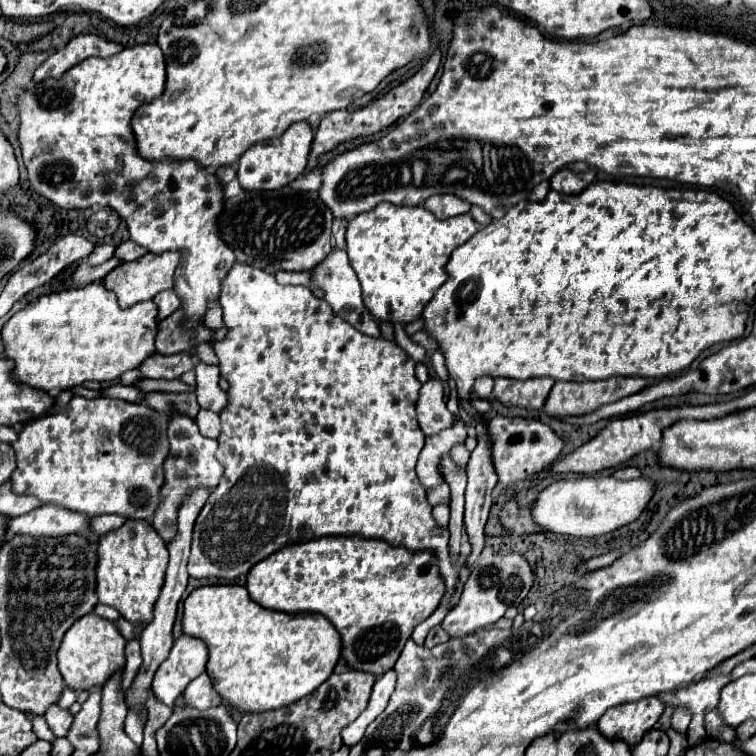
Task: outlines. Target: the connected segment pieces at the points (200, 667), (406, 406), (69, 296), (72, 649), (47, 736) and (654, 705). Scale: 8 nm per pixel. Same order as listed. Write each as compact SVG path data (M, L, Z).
M182 634L174 642L170 656L156 670L152 682L154 696L166 706L172 706L186 686L206 670L206 660L208 646L202 640Z
M234 262L228 274L222 280L222 292L218 296L218 302L224 310L224 326L228 330L226 338L222 342L216 342L214 350L220 358L220 374L230 382L230 404L222 410L222 434L218 436L218 458L224 466L224 474L220 478L220 484L210 492L208 502L200 510L200 516L194 524L194 540L192 540L192 554L188 562L188 574L194 578L224 578L234 580L240 576L246 576L252 566L280 550L282 546L296 544L296 542L310 542L314 538L322 536L350 536L350 534L362 534L366 538L380 538L394 546L404 544L408 550L432 550L440 562L440 574L446 578L446 594L442 598L442 606L422 624L414 628L412 640L420 646L424 646L426 634L430 628L438 626L444 616L448 614L448 600L454 592L454 584L458 582L462 570L464 570L464 556L458 558L458 562L452 566L450 554L448 554L448 530L438 526L432 518L432 506L426 502L426 488L420 486L420 480L416 478L416 460L424 446L424 434L416 420L416 402L420 392L420 382L414 376L416 362L394 342L384 338L370 338L360 334L354 326L350 326L346 320L336 316L328 302L316 298L308 288L304 286L280 286L272 274L250 266L242 262Z
M92 282L84 288L62 290L60 294L46 294L16 312L2 328L2 340L8 358L16 364L20 382L50 392L80 386L86 380L116 380L124 372L138 368L146 358L156 354L154 338L158 330L158 306L154 302L140 302L130 308L120 308L116 294L104 290L102 282Z
M86 614L64 636L64 642L60 644L58 650L58 668L70 690L80 692L80 690L90 690L92 686L102 688L108 682L108 678L126 664L124 650L126 650L126 640L112 622L96 614Z
M26 714L26 716L32 720L34 732L36 732L38 738L42 738L42 740L46 740L46 742L50 742L50 744L56 740L56 736L52 734L52 730L48 728L48 724L46 724L46 720L44 720L42 716L32 716L32 714Z
M650 696L606 710L598 720L598 728L606 734L606 738L624 740L630 746L636 746L642 736L660 720L662 712L664 702L658 696Z

